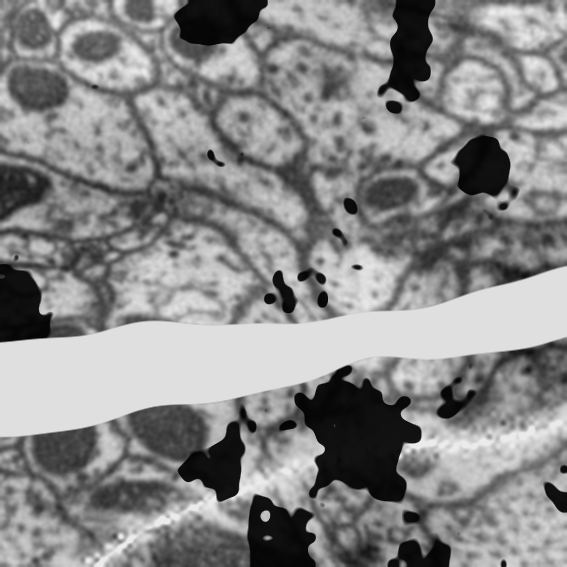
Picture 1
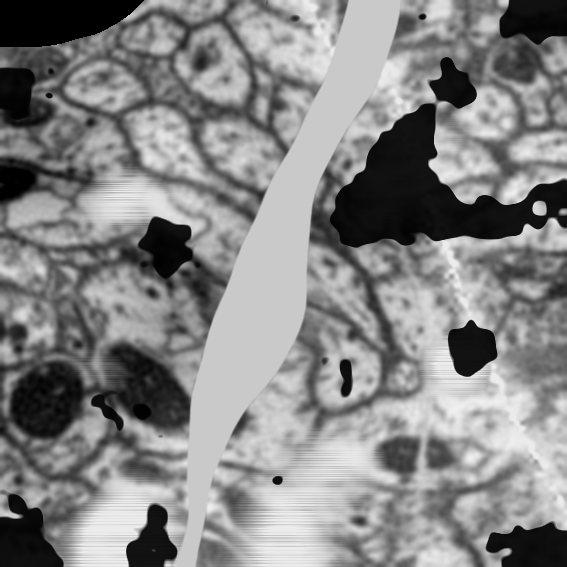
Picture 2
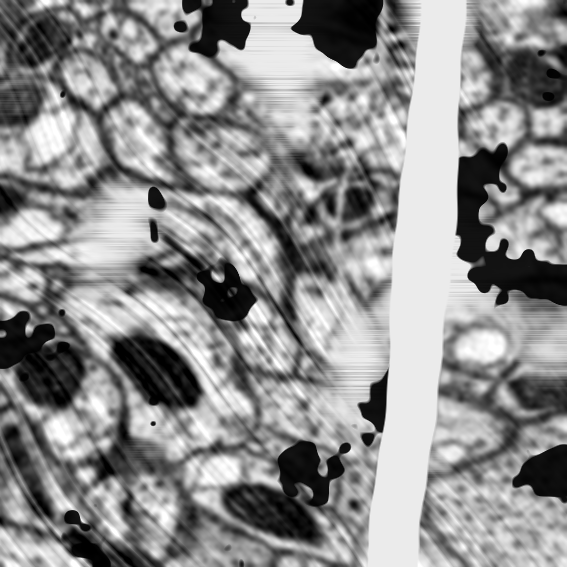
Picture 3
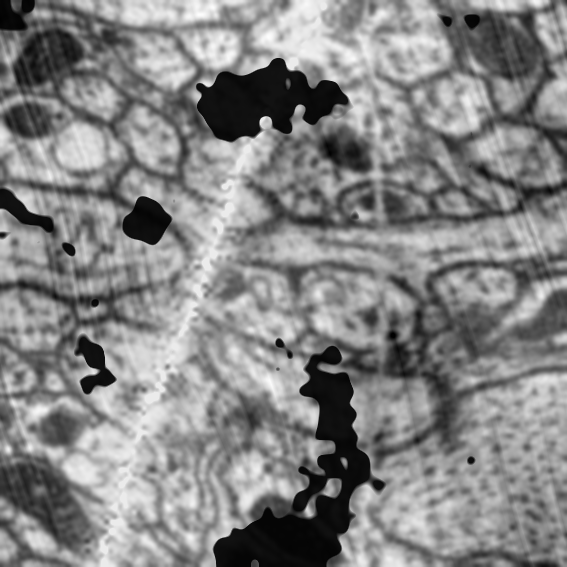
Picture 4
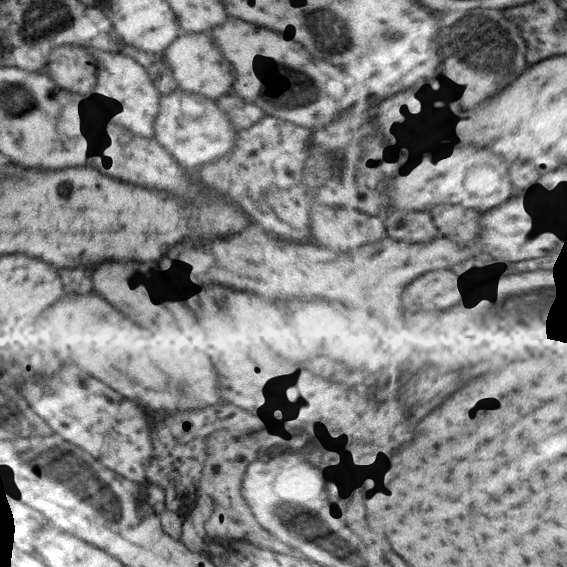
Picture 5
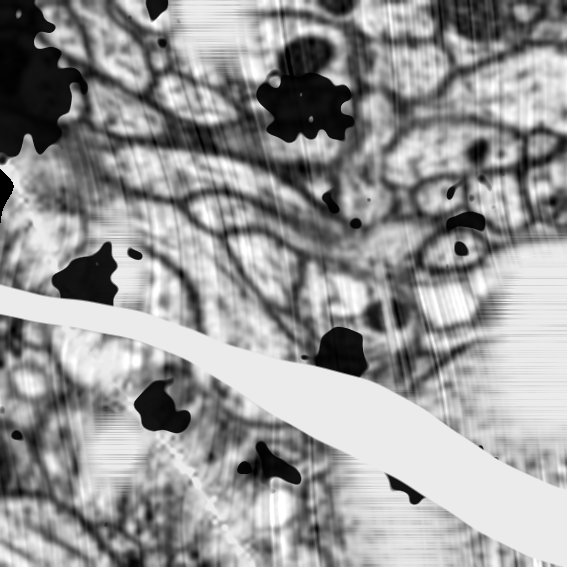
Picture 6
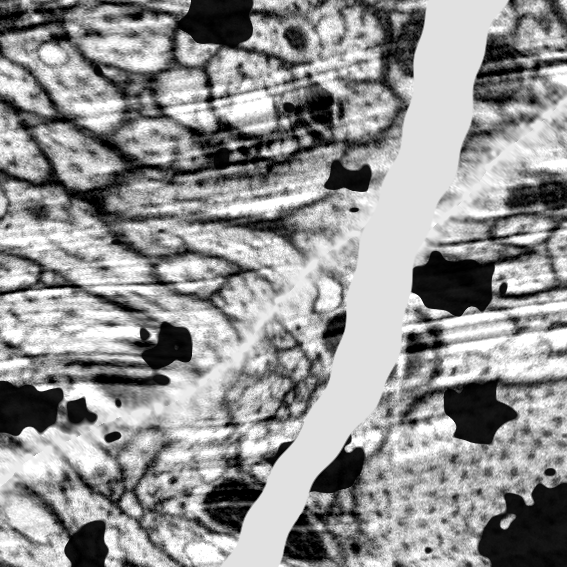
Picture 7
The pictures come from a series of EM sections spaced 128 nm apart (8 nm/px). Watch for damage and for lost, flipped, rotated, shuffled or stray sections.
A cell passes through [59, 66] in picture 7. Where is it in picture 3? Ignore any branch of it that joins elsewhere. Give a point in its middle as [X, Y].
[140, 144]

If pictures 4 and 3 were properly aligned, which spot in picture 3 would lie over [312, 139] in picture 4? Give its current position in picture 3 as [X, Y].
[290, 147]

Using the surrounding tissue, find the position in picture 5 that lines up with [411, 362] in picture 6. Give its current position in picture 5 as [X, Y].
[408, 391]

